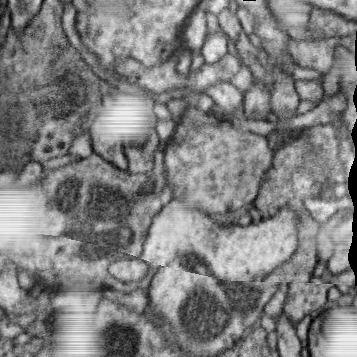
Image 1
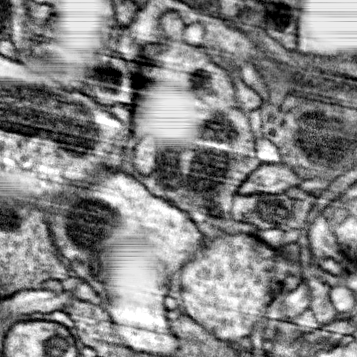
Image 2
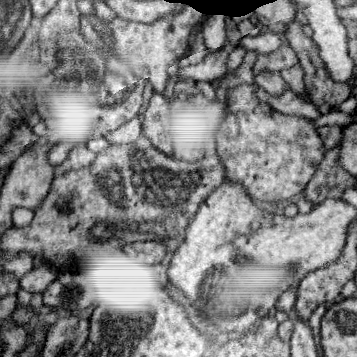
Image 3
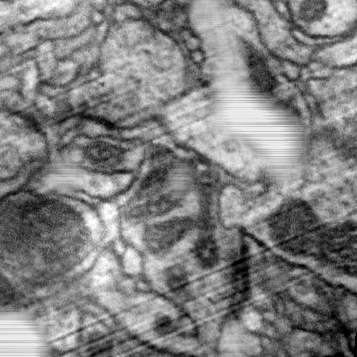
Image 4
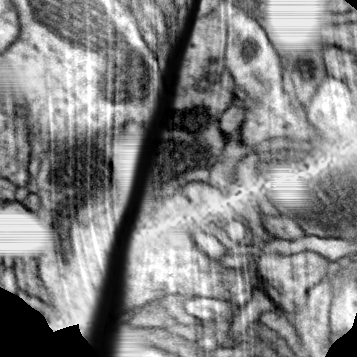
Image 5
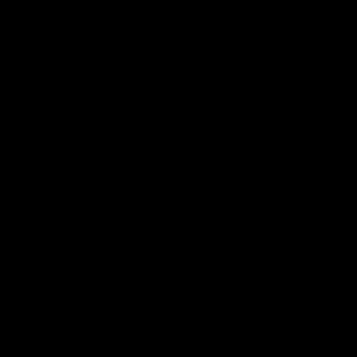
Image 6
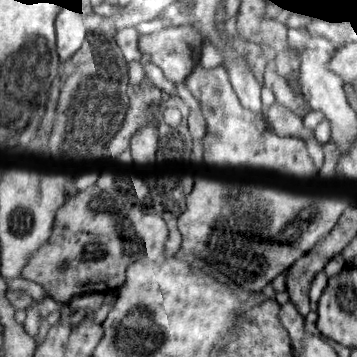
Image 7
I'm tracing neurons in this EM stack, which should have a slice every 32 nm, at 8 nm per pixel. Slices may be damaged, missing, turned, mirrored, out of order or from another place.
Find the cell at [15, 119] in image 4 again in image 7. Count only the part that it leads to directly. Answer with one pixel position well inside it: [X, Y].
[176, 51]

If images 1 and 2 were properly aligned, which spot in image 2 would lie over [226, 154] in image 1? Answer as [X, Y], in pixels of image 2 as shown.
[237, 294]

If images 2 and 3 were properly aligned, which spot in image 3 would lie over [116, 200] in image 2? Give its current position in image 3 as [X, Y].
[193, 275]

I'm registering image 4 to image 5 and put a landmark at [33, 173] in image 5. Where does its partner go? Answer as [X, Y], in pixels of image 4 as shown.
[308, 96]

